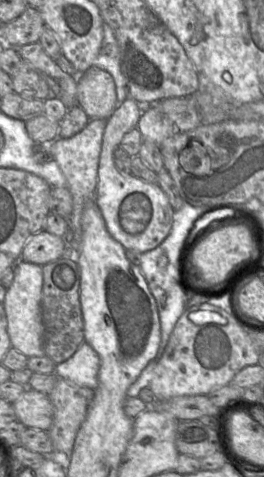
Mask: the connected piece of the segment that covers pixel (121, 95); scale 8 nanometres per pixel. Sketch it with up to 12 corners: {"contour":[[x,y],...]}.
{"contour":[[103,25],[103,40],[93,67],[113,77],[118,105],[129,98],[113,30]]}

